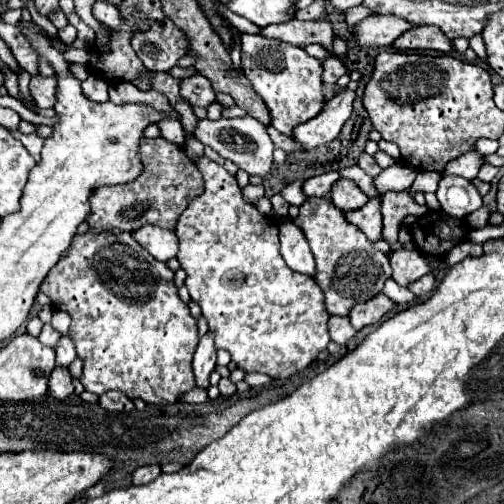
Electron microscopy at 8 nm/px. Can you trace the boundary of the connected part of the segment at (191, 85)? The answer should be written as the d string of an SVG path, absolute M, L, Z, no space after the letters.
M195 73L181 81L181 97L191 103L191 107L209 107L215 101L215 91L203 75Z

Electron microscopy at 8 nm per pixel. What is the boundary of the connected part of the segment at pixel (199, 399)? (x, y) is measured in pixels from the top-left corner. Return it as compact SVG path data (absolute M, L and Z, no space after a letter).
M191 389L179 397L181 403L203 403L207 401L207 389Z

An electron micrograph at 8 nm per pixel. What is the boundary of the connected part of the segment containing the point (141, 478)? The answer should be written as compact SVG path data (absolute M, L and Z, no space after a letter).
M145 465L145 467L139 467L135 473L133 473L133 485L147 485L151 481L155 481L161 473L161 467L159 465Z

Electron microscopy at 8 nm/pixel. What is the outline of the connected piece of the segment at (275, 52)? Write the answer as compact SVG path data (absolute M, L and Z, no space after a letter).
M243 35L241 37L241 67L245 77L251 81L255 91L261 95L263 103L269 109L271 125L289 135L295 125L313 119L321 111L323 81L321 81L321 61L307 55L305 49L293 47L277 39L265 39L261 35Z

